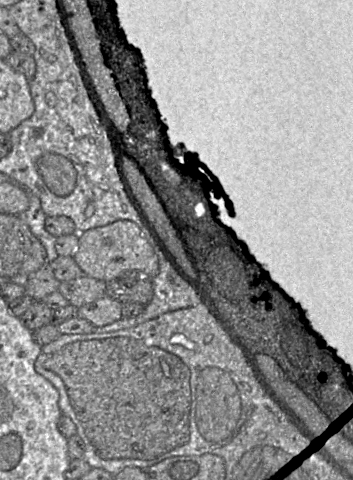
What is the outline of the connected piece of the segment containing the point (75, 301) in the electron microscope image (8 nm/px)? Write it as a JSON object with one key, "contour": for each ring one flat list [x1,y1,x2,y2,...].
{"contour":[[86,275,60,283,59,291,74,307,92,303,106,295,106,283]]}

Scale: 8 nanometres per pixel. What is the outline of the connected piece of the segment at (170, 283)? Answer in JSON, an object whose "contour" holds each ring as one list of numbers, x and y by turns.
{"contour":[[153,239,157,249,159,269,152,278,153,297,144,310,136,317,121,318,111,324,95,326,91,333,111,332,134,327,162,314,189,308,204,302,201,292,192,285,167,259]]}

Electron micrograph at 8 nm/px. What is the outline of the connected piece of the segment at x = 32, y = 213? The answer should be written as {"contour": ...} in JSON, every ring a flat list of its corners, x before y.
{"contour":[[29,194,29,206,18,216,44,246,47,254,47,262,54,260,58,256,55,249,56,237,45,229,47,216,41,208,39,198,34,194]]}

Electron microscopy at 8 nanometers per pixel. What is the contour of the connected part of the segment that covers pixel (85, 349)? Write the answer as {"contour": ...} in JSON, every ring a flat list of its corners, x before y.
{"contour":[[123,336,104,339,76,341,63,346,57,352,49,355,44,367,57,374,65,384,70,404,82,424,85,434,91,442,96,454,103,460,141,459,152,460,175,446,184,444,189,437,190,413,190,370,176,355,159,347,147,345,144,341]]}

